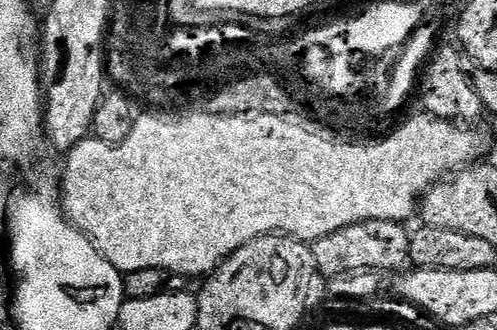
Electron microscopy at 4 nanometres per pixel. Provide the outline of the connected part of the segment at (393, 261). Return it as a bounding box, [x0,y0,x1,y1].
[312,220,410,280]

